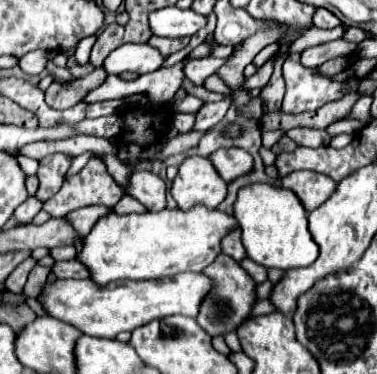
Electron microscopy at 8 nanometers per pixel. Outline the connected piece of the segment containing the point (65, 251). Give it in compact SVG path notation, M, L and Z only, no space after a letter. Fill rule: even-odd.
M57 247L57 249L53 249L51 251L51 257L55 259L55 261L67 261L67 259L75 259L75 255L77 255L77 251L75 251L75 247Z

